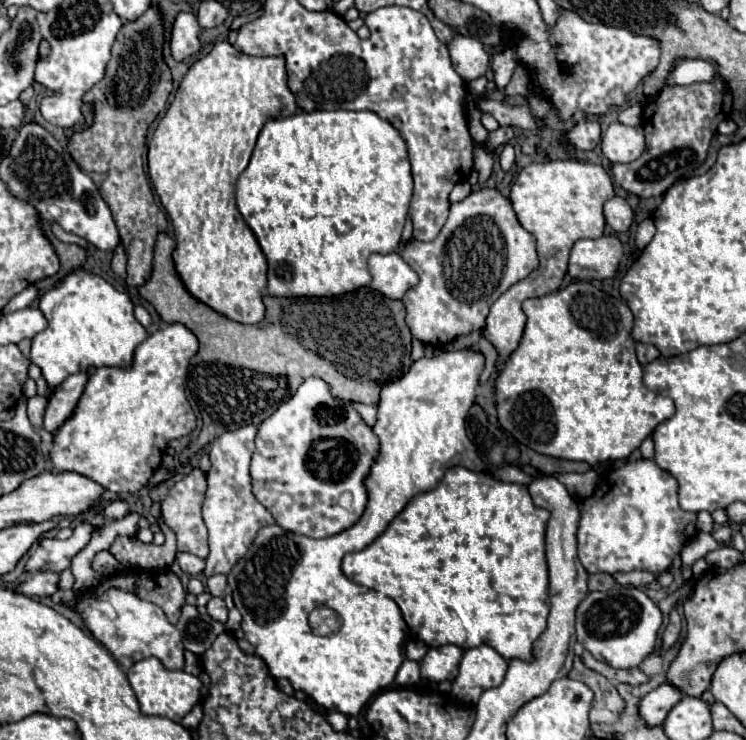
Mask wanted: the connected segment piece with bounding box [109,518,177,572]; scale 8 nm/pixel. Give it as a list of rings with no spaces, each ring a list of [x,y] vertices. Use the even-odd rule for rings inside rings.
[[[161,518],[161,532],[165,534],[165,544],[155,546],[153,542],[144,544],[134,536],[119,536],[109,552],[123,564],[123,566],[139,566],[143,570],[163,572],[175,560],[175,534]]]

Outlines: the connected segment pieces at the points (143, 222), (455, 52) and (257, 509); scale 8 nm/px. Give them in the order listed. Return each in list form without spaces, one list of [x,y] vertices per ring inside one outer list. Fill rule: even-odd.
[[[149,8],[135,22],[125,22],[115,44],[113,44],[113,56],[111,56],[111,62],[107,64],[105,78],[99,84],[95,84],[83,98],[85,102],[95,106],[95,124],[69,138],[69,154],[73,156],[73,160],[87,172],[105,174],[105,180],[101,184],[101,198],[111,208],[113,220],[115,220],[119,236],[121,236],[121,244],[127,252],[127,284],[129,286],[141,286],[143,282],[149,280],[151,266],[153,266],[155,238],[159,232],[167,232],[165,214],[159,210],[159,206],[151,194],[147,174],[143,170],[143,152],[145,152],[147,130],[153,124],[153,120],[157,118],[157,114],[165,108],[167,98],[173,90],[171,72],[169,72],[167,64],[163,62],[161,48],[163,48],[163,22],[161,22],[157,10]]]
[[[455,34],[455,38],[451,38],[447,48],[449,48],[455,72],[459,76],[463,76],[467,82],[471,82],[487,72],[489,56],[479,40]]]
[[[243,426],[233,432],[225,432],[209,448],[209,460],[211,470],[207,474],[207,494],[203,504],[203,520],[209,528],[209,556],[207,556],[207,568],[203,574],[209,578],[214,574],[227,575],[235,566],[235,562],[245,556],[247,548],[251,546],[257,530],[265,524],[273,524],[273,518],[269,510],[257,502],[257,498],[251,492],[251,476],[249,476],[249,462],[251,454],[255,450],[255,434],[257,428]]]

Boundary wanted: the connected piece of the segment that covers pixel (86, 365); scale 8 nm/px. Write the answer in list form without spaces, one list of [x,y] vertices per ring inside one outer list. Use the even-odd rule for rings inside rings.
[[[85,270],[67,274],[63,282],[45,292],[39,300],[39,308],[49,326],[33,338],[29,358],[41,368],[49,386],[59,386],[59,382],[75,374],[75,370],[131,366],[135,348],[147,338],[147,330],[133,316],[133,302],[129,296]]]

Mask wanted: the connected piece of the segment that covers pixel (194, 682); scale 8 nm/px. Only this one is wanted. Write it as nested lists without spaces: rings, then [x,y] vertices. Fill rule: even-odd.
[[[145,658],[137,664],[133,664],[127,678],[139,700],[143,714],[167,716],[173,722],[181,722],[181,718],[199,702],[201,680],[183,670],[167,670],[157,658]]]

